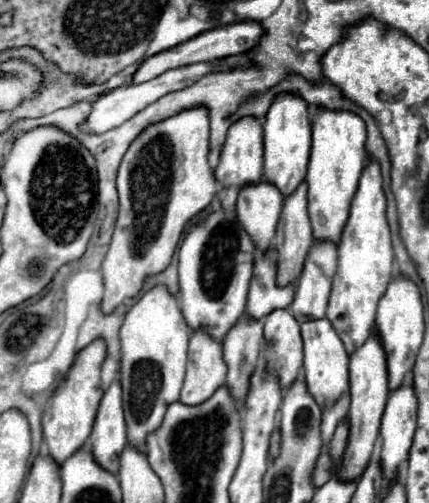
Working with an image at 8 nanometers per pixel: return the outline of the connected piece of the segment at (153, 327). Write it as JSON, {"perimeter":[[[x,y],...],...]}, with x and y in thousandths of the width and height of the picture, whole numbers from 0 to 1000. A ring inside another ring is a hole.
{"perimeter":[[[366,567],[343,579],[291,626],[282,650],[282,769],[296,841],[296,881],[338,897],[338,873],[366,857],[394,801],[417,797],[436,726],[436,682],[450,658],[436,650],[408,590],[389,571]]]}

